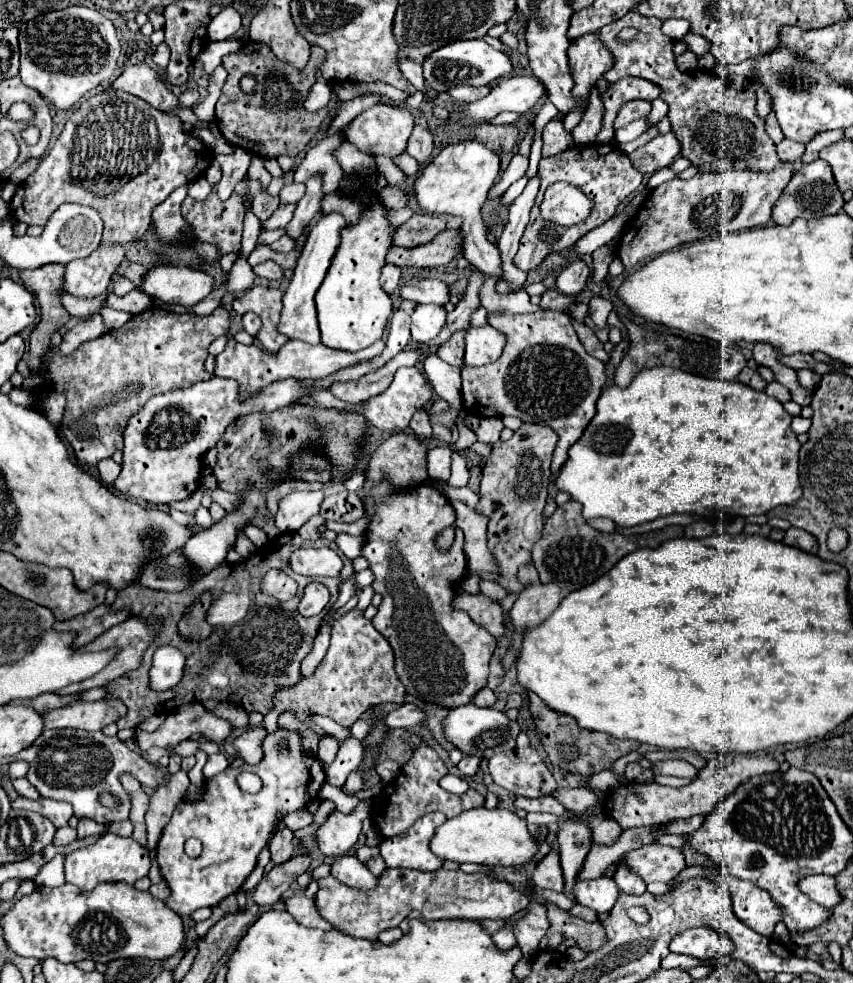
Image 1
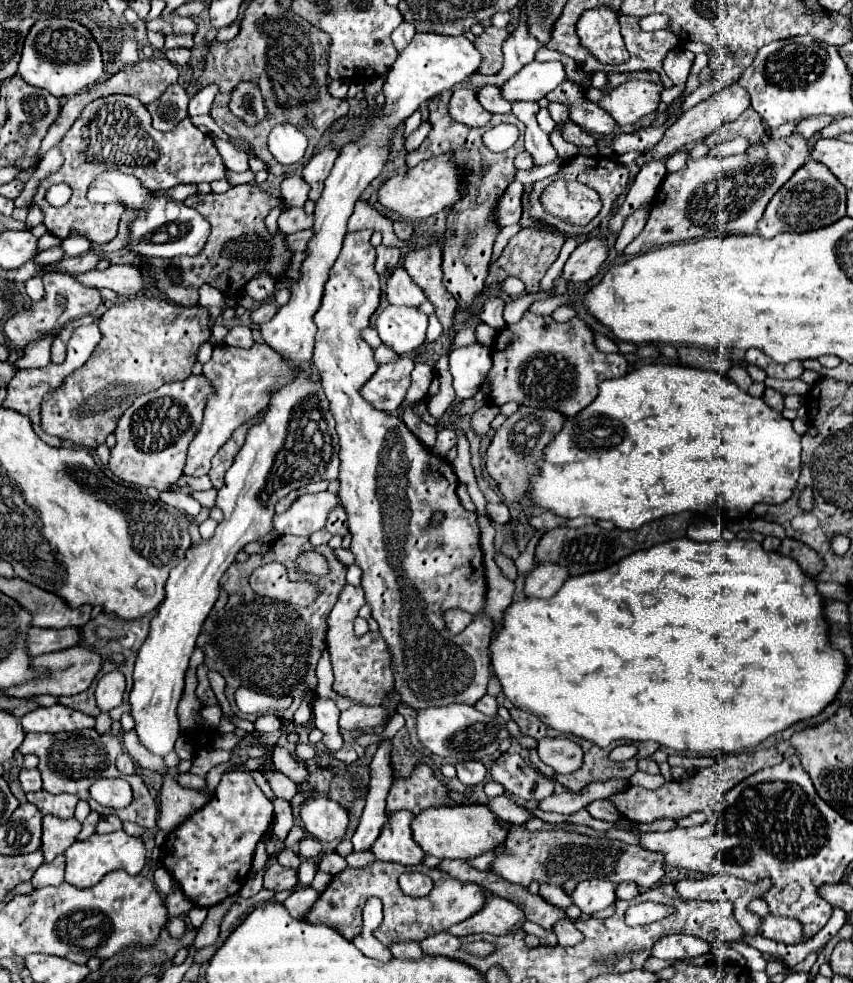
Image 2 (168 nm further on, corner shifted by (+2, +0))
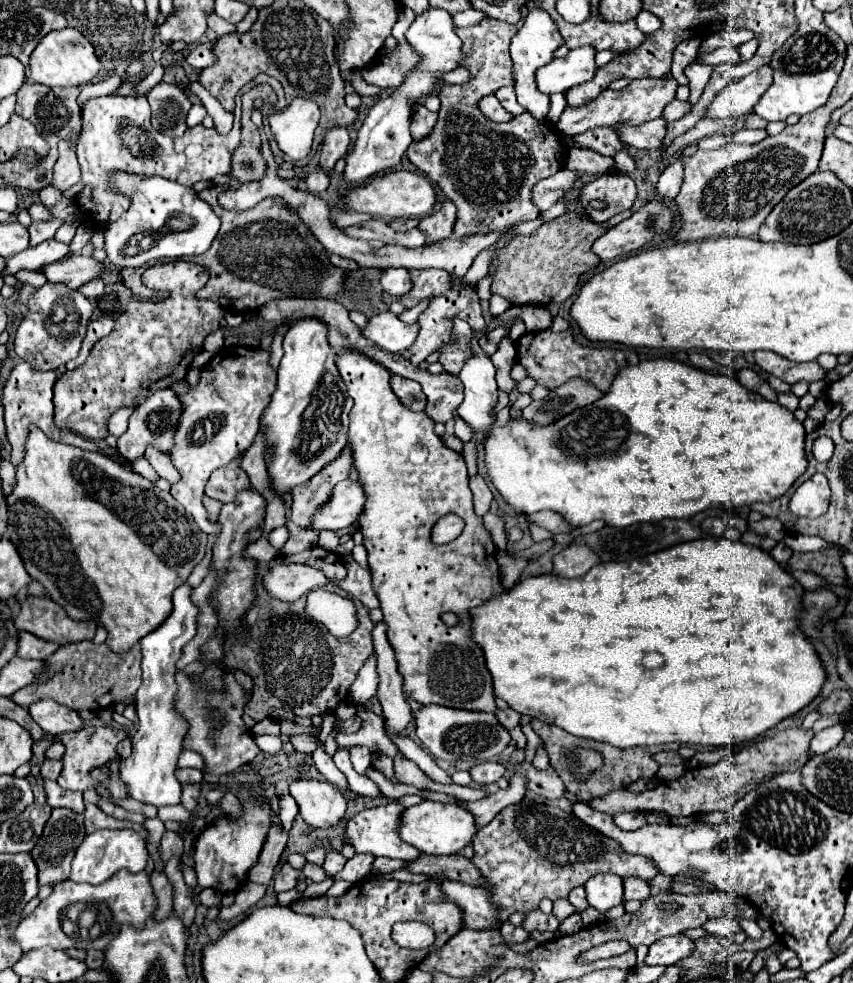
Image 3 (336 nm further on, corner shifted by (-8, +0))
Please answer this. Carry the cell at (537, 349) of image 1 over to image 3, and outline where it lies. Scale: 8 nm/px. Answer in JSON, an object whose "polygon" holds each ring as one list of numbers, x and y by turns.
{"polygon":[[552,329,526,333,516,343,516,349,518,349,516,361,526,369,528,377,532,377,536,385,542,385,550,391,564,385,564,381,580,377,584,381,586,379,592,381,592,385,596,385,596,389,600,389,602,393,608,393,608,387,620,369,638,365,638,355,634,349,622,351,622,349,606,349,606,347,584,347,572,337,570,329,562,333,554,333]]}

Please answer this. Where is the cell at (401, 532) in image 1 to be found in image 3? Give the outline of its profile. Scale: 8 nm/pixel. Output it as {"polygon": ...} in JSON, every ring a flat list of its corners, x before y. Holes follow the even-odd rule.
{"polygon":[[344,349,342,353,336,353,336,367,342,375,348,395,354,399,350,413,350,453,358,471,358,481,366,495,358,525,368,551,372,589,380,601,384,623,388,625,388,641,396,653,398,671,404,677,404,691,422,705,436,703,456,709,494,713,496,703,492,677,484,661,484,651,472,641,470,611,476,605,490,601,490,597,498,597,504,587,500,583,496,545,492,543,482,517,474,513,464,457,444,445,444,441,434,433,434,423,426,413,414,413,400,405,388,383,390,373,380,363,372,361,360,351],[446,513,460,515,466,527,452,543,430,545,430,529],[446,611,454,611,460,617,458,627,448,627,442,623,440,615]]}

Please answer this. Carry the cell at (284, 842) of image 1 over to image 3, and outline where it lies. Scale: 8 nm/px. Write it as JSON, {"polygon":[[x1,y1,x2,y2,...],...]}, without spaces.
{"polygon":[[306,863,306,865,302,867,302,873,304,873,304,877,308,877,308,879,312,879,312,881,324,881,324,879,326,879,324,869,318,867,318,865,314,865,314,863]]}

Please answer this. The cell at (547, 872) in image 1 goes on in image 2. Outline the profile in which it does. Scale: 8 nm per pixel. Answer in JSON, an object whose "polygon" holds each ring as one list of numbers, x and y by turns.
{"polygon":[[540,885,540,897,562,911,566,911,572,905,572,899,558,885]]}

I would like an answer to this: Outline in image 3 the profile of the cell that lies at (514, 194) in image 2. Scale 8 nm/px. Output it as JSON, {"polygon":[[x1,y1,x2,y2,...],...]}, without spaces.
{"polygon":[[560,169,558,173,554,173,548,179,538,181,532,187,532,203,538,207,538,211,546,211,550,209,574,183,574,177,578,173,568,171,568,169]]}

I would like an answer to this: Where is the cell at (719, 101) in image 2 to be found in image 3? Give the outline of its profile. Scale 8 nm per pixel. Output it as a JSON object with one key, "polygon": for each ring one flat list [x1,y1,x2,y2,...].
{"polygon":[[764,65,746,75,742,81,724,87,708,105,704,119,738,119,750,115,756,107,756,101,760,101,770,85,772,69]]}

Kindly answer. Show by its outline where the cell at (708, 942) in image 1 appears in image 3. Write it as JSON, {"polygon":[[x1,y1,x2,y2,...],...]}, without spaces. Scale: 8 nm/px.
{"polygon":[[674,935,674,937,664,937,656,941,648,955,646,955,646,965,674,965,676,961,688,957,694,953,694,939,686,935]]}

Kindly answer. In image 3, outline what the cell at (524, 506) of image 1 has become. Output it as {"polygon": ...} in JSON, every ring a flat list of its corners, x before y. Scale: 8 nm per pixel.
{"polygon":[[574,379,564,383,562,387,554,389,544,397,542,401,532,401,524,411,522,419,534,425,552,425,560,417,566,417,568,413,586,407,588,403,594,403,602,397,602,393,590,385,588,381]]}

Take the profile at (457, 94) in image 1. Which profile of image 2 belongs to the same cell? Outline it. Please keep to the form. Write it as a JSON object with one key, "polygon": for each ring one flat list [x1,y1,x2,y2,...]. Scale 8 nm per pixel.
{"polygon":[[498,87,478,89,478,99,480,99,482,107,490,113,510,113,510,105,502,99,502,93]]}

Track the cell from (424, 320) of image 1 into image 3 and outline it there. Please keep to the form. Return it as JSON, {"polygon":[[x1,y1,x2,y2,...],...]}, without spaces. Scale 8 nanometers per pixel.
{"polygon":[[384,311,372,317,368,327,362,333,368,339,372,339,378,347,392,351,392,353,400,353,400,351,406,351,408,345,412,345,412,341,416,341,418,331,420,331,418,323,408,325,400,321,396,313]]}

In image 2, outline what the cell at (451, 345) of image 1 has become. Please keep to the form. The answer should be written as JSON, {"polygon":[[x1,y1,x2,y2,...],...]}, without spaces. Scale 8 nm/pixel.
{"polygon":[[430,243,428,247,412,249,404,255,402,265,408,275,416,281,416,285,426,293,428,301,434,305,434,315,442,323,444,331,454,327,456,301,452,301,442,285,442,249,438,243]]}

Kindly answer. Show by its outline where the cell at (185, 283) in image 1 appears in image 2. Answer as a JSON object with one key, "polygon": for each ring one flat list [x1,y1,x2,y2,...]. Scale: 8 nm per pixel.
{"polygon":[[110,265,104,271,90,269,86,273,74,273,74,279,82,285,90,285,96,289,106,287,120,297,128,297,142,291,146,277,142,277,142,273,138,273,138,269,134,269,132,265]]}

